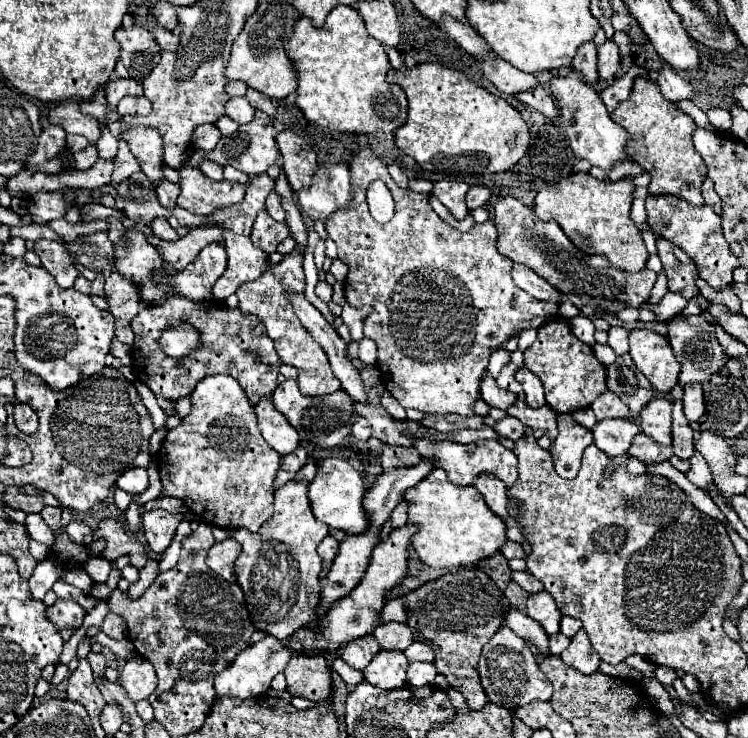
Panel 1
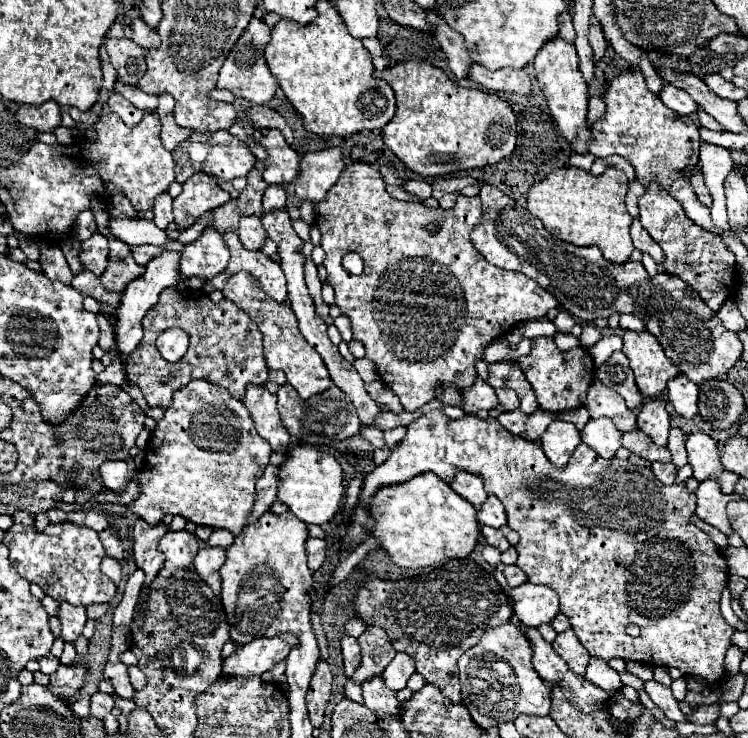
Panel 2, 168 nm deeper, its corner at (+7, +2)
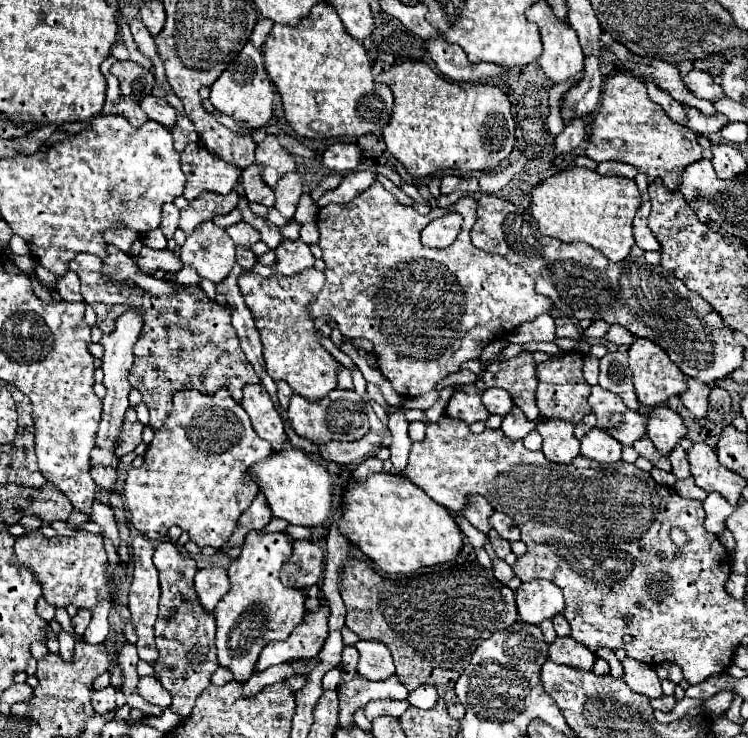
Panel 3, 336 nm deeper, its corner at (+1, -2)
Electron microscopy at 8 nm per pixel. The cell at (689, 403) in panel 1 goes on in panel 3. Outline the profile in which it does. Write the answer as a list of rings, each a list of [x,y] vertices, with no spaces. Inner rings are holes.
[[[693,378],[687,380],[687,386],[689,386],[687,392],[681,394],[683,406],[691,414],[695,414],[695,418],[705,418],[705,414],[707,414],[707,398],[709,398],[711,388],[705,382],[699,382],[699,380],[693,380]]]

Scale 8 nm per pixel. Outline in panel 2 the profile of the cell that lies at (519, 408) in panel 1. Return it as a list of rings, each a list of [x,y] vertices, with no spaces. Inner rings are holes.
[[[499,388],[495,392],[497,392],[497,398],[499,398],[499,406],[497,406],[499,412],[511,412],[511,410],[517,410],[519,408],[519,398],[517,398],[515,390]]]

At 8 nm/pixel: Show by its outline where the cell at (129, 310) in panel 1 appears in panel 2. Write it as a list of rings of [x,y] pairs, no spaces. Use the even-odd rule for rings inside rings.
[[[103,228],[103,234],[109,238],[109,266],[99,280],[109,292],[123,294],[127,284],[145,272],[145,266],[139,266],[133,260],[129,246],[111,236],[107,228]]]

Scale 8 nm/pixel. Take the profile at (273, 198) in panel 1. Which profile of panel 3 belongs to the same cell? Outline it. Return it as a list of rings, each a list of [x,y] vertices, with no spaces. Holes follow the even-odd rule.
[[[289,172],[289,174],[281,176],[281,180],[275,188],[275,198],[277,198],[275,208],[287,220],[291,220],[297,210],[297,202],[299,202],[301,194],[303,194],[303,178],[297,172]]]

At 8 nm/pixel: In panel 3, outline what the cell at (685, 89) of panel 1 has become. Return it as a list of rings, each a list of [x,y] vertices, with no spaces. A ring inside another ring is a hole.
[[[685,108],[687,110],[687,128],[691,128],[697,134],[717,134],[723,126],[729,124],[729,120],[725,120],[725,116],[721,114],[713,114],[713,116],[705,116],[695,108]]]

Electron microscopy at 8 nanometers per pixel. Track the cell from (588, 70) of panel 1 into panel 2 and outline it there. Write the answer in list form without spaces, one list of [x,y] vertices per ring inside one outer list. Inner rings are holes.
[[[563,12],[563,16],[559,18],[561,24],[559,24],[559,36],[567,42],[573,42],[575,40],[575,32],[573,32],[573,22],[571,22],[571,16],[569,12]]]

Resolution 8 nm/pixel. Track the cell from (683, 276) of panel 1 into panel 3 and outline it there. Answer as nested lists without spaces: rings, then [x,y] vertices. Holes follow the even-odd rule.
[[[643,202],[637,216],[635,216],[635,220],[633,220],[633,234],[635,234],[635,242],[637,242],[639,248],[643,248],[643,250],[659,250],[659,242],[657,242],[657,238],[653,236],[653,232],[647,226],[649,210],[651,210],[651,204]]]

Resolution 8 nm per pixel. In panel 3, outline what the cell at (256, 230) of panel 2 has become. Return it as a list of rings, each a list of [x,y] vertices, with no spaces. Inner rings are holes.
[[[237,222],[237,224],[231,224],[225,228],[229,238],[237,244],[237,246],[245,246],[245,248],[251,248],[255,242],[259,242],[259,232],[255,228],[251,228],[247,222]]]

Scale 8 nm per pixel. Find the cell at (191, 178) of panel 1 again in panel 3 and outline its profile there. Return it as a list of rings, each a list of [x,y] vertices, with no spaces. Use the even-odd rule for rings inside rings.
[[[237,190],[221,196],[221,194],[213,194],[213,192],[203,192],[197,200],[189,202],[187,210],[181,212],[181,220],[179,220],[179,228],[185,234],[191,234],[201,222],[213,220],[215,216],[223,216],[229,214],[239,202]]]

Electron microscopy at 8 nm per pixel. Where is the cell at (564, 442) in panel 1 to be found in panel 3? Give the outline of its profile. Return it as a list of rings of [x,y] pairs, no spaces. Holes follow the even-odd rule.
[[[549,418],[537,424],[537,432],[543,438],[543,454],[549,462],[569,464],[579,456],[579,440],[573,436],[573,424],[557,418]]]

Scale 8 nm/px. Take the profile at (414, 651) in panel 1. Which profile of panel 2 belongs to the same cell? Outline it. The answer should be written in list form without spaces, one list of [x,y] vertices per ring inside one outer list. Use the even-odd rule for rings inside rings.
[[[397,652],[397,656],[387,664],[387,670],[383,672],[387,688],[399,692],[405,688],[409,676],[415,672],[415,660],[411,660],[405,652]]]

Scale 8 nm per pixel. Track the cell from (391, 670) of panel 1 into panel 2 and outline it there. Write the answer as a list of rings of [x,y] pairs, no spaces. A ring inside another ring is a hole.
[[[375,676],[375,680],[367,680],[361,684],[365,706],[371,708],[377,716],[395,716],[397,714],[397,692],[391,692],[383,686],[383,676]]]

